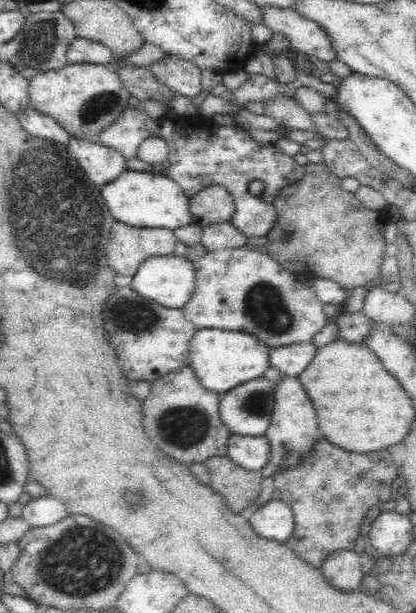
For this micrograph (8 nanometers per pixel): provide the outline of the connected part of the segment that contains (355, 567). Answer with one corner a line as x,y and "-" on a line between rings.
340,549
330,553
319,571
325,581
338,590
354,592
365,576
360,554
352,549

